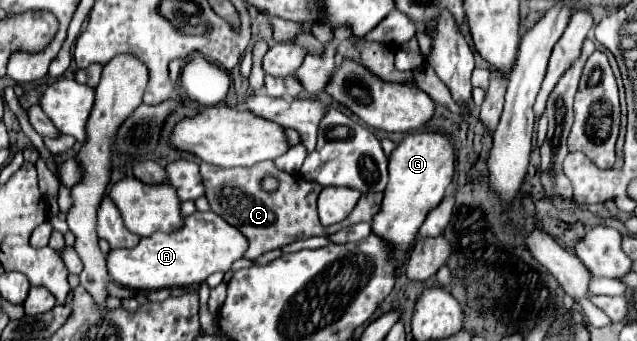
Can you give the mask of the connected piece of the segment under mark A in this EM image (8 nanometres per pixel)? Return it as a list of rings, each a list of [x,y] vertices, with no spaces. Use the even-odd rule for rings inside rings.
[[[194,212],[184,218],[182,230],[140,238],[140,244],[130,250],[110,250],[108,272],[114,282],[132,290],[162,290],[162,288],[188,288],[204,282],[214,272],[228,272],[248,248],[246,236],[232,224],[226,224],[214,212]]]

